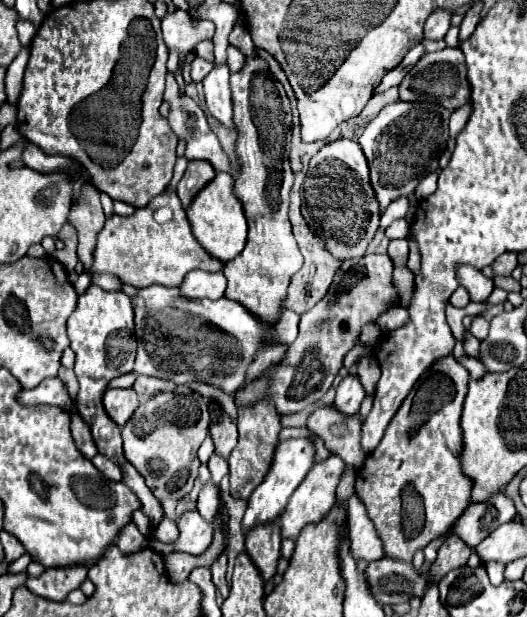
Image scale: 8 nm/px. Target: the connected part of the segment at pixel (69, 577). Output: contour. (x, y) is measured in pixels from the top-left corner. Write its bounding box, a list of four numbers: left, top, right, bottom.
[26,565,90,601]

